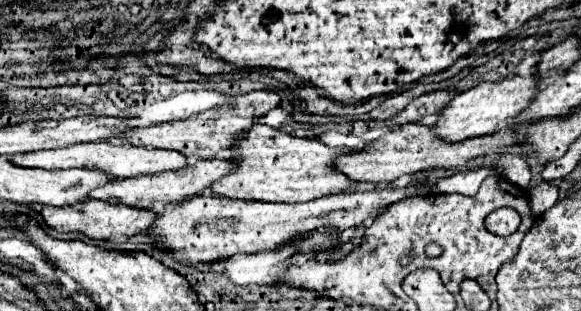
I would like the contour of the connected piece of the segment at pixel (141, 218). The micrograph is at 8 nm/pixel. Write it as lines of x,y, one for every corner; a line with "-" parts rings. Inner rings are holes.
84,200
78,204
70,206
40,206
40,204
30,204
30,210
38,212
46,226
58,230
58,232
82,232
88,238
94,240
106,240
110,234
126,234
126,236
138,236
146,234
152,222
156,220
156,214
150,210
136,210
130,206
120,206
120,204
108,204
102,200

